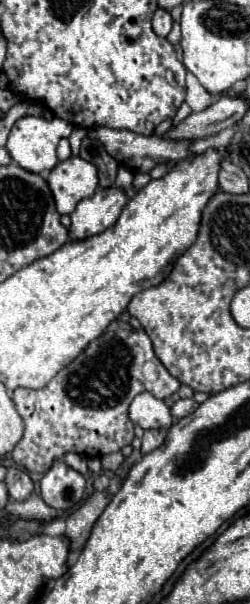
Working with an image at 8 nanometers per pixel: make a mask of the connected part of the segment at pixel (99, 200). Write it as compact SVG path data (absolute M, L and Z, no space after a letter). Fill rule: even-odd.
M106 188L106 190L96 190L94 196L84 198L76 210L70 214L70 230L68 236L72 242L80 242L88 236L100 234L106 228L110 228L118 216L124 204L128 202L126 192L118 188Z

